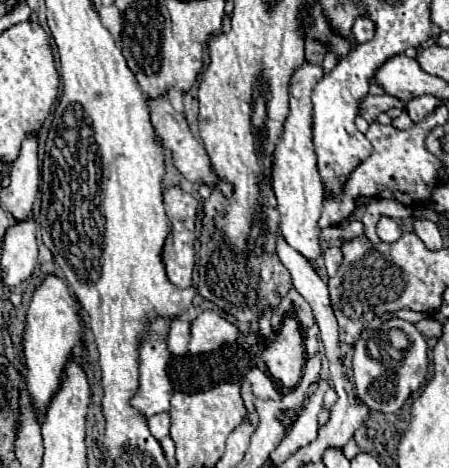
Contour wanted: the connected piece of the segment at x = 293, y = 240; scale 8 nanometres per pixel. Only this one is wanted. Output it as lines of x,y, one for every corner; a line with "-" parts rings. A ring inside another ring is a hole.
304,63
296,69
292,83
290,83
290,113
286,117
284,131
280,135
276,153
274,153
274,167
272,167
272,187
278,199
280,211
280,231
286,243
304,255
310,263
314,263
320,253
320,227
318,219
322,215
322,203
326,199
324,185
320,175
316,173
316,155
312,153
312,101
310,93
314,85
322,79
322,67

